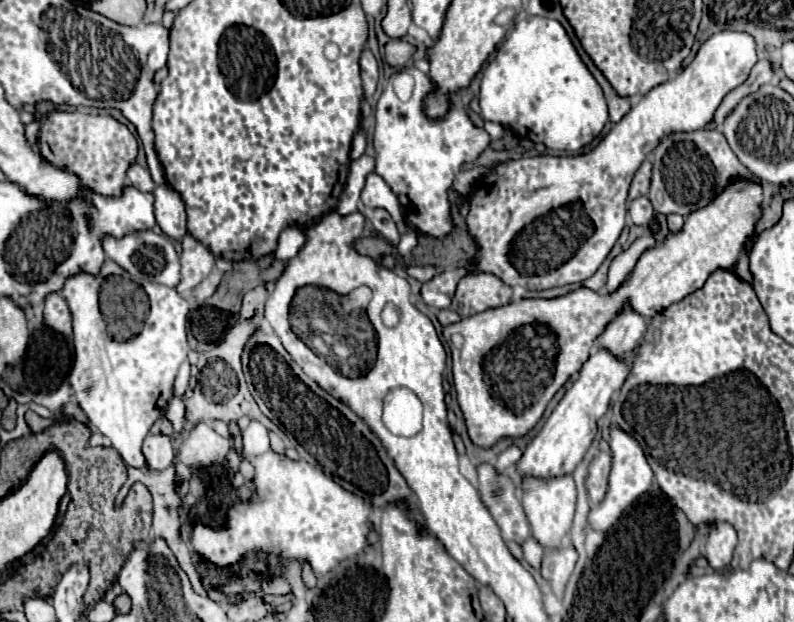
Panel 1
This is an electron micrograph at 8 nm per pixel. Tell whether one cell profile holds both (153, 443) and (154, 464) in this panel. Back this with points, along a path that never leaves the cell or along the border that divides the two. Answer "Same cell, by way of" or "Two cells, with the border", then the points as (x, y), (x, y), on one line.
Same cell, by way of (155, 454)

